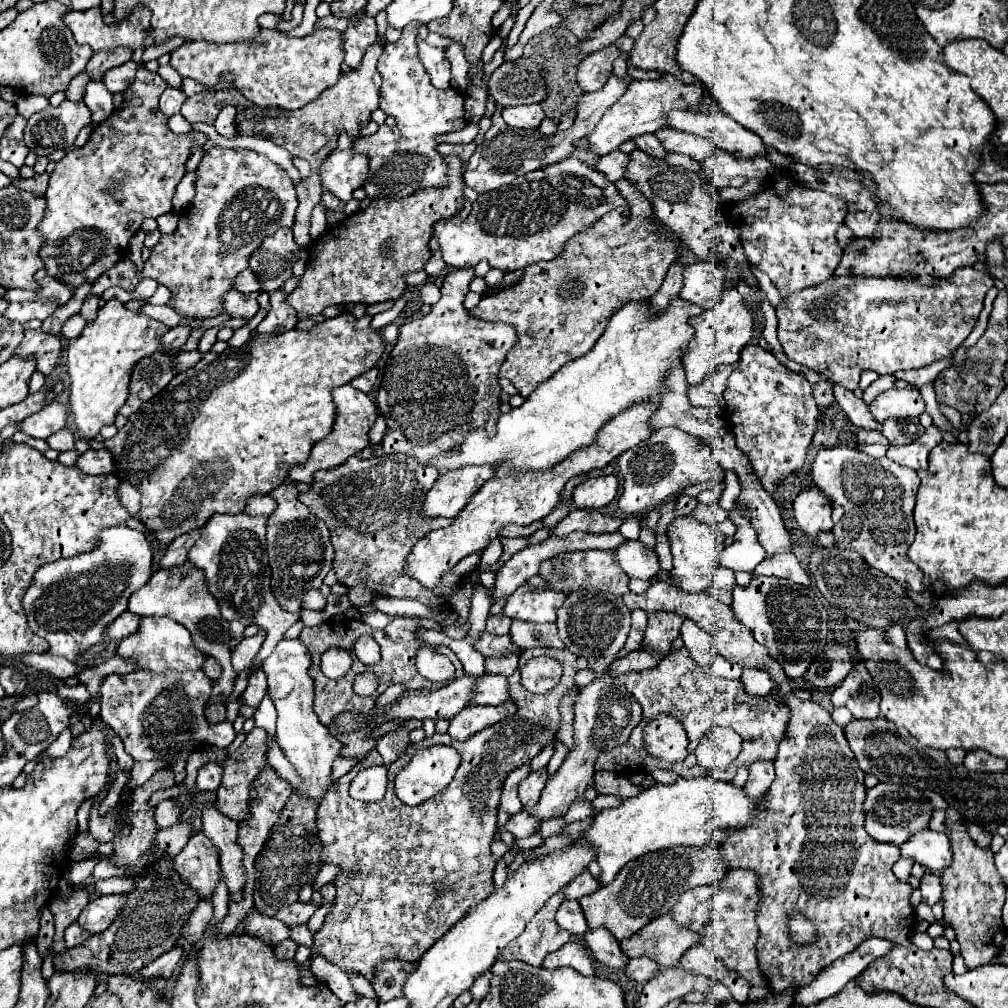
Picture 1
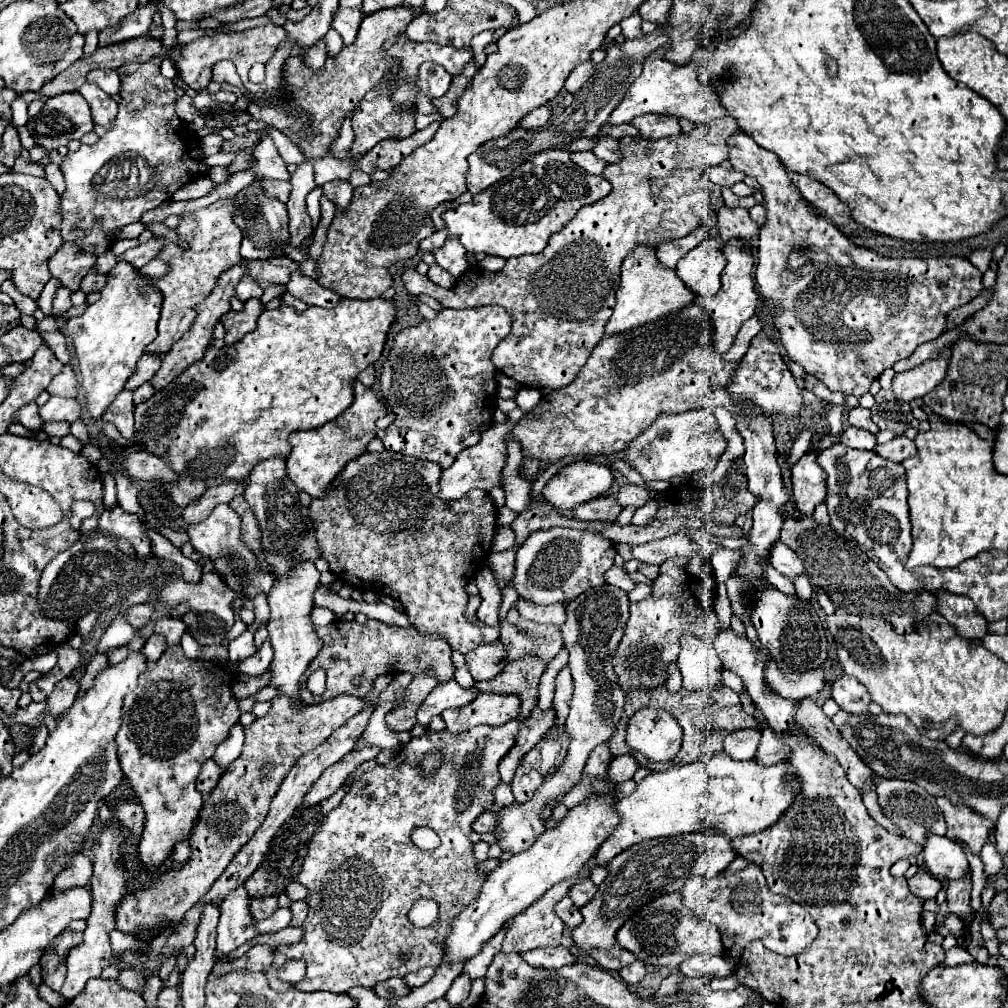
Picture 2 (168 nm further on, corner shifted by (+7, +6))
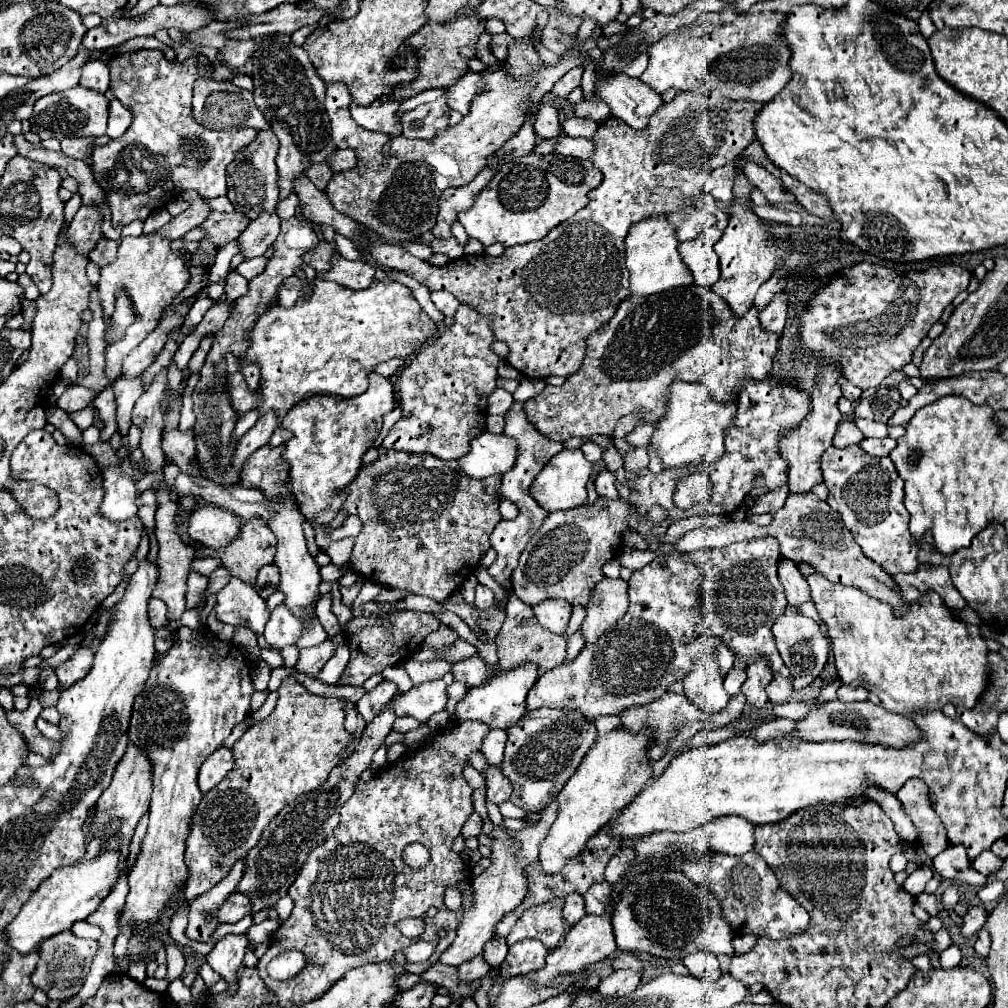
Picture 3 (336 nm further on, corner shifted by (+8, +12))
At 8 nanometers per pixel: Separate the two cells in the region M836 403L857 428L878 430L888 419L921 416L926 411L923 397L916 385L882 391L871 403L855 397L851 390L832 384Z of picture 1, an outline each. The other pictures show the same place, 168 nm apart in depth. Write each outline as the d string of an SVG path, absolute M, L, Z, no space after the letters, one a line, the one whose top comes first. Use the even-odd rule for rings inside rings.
M832 384L831 388L836 403L841 410L847 414L847 418L857 428L878 430L877 422L872 419L871 413L868 411L868 403L863 399L855 397L851 390Z
M916 385L901 388L891 388L882 391L874 401L868 403L868 411L872 419L881 429L888 419L906 419L921 416L926 411L923 397Z

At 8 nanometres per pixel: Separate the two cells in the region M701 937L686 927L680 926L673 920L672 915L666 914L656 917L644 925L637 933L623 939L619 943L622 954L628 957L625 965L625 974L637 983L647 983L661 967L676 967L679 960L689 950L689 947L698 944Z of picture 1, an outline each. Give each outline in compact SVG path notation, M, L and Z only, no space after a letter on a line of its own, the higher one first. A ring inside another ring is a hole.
M666 914L651 920L619 945L628 958L650 957L660 967L676 967L685 951L700 941L698 933L680 926Z
M635 957L628 958L627 965L625 965L625 974L629 979L637 983L647 983L660 970L659 964L650 957Z

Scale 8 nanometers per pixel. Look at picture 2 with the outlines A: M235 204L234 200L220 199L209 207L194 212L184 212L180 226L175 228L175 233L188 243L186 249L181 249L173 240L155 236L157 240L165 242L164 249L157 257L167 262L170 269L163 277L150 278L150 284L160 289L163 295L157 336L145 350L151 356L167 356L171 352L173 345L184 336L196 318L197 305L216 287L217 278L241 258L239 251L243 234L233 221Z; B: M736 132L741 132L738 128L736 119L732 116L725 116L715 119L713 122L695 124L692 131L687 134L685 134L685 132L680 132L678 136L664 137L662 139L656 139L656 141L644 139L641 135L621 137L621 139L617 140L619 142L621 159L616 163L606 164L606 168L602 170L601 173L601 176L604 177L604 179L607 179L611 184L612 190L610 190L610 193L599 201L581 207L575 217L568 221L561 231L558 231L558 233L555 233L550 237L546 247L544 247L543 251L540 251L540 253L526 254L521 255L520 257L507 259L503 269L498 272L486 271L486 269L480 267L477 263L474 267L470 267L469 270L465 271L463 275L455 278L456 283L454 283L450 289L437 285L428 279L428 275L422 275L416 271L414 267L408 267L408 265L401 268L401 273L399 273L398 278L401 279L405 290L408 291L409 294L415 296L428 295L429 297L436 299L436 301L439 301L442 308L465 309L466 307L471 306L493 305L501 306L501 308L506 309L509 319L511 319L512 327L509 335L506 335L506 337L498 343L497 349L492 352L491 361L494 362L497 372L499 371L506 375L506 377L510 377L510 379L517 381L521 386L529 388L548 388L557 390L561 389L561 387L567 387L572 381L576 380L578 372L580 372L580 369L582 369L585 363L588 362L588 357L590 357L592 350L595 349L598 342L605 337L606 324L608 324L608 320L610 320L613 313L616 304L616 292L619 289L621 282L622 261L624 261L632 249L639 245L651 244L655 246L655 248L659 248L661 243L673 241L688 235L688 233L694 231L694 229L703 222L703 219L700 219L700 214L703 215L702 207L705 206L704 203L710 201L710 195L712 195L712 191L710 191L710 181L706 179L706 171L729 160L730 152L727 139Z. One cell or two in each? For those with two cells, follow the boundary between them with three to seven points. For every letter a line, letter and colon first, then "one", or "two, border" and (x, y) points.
A: one
B: one

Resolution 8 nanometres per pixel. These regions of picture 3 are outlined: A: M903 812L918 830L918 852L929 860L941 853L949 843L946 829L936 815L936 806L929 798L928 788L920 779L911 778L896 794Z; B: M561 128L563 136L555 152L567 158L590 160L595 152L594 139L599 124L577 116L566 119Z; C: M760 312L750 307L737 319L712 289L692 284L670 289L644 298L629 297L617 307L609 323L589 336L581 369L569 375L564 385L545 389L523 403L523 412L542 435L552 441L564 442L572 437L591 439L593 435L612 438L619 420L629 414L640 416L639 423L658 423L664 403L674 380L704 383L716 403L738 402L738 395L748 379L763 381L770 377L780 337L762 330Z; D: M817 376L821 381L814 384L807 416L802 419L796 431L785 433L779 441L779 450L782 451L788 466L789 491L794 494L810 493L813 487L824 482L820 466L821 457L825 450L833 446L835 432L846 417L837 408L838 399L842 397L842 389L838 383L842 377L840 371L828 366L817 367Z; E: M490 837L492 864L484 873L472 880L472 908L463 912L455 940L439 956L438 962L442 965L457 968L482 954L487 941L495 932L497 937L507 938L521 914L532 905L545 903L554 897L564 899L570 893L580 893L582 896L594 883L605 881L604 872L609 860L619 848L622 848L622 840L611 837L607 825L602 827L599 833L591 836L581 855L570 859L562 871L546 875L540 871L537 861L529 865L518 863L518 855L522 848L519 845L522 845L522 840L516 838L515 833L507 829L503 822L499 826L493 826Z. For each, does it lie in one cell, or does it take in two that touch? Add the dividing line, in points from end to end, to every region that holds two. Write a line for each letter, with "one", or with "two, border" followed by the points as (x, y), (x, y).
A: one
B: two, border (563, 135), (586, 138), (593, 142)
C: one
D: one
E: two, border (528, 865), (524, 897), (518, 905), (496, 924), (496, 931)

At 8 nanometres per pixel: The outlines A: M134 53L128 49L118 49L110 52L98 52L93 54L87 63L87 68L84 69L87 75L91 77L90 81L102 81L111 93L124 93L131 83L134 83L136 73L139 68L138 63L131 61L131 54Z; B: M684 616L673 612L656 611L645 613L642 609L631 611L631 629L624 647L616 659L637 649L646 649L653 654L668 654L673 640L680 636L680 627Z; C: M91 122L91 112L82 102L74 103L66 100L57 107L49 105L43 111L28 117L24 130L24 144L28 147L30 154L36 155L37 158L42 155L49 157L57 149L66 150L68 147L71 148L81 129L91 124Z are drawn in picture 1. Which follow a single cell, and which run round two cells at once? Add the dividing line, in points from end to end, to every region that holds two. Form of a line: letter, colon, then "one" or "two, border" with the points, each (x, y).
A: two, border (130, 60), (113, 66), (102, 77), (102, 80)
B: two, border (648, 614), (647, 623), (639, 644), (640, 647)
C: one

